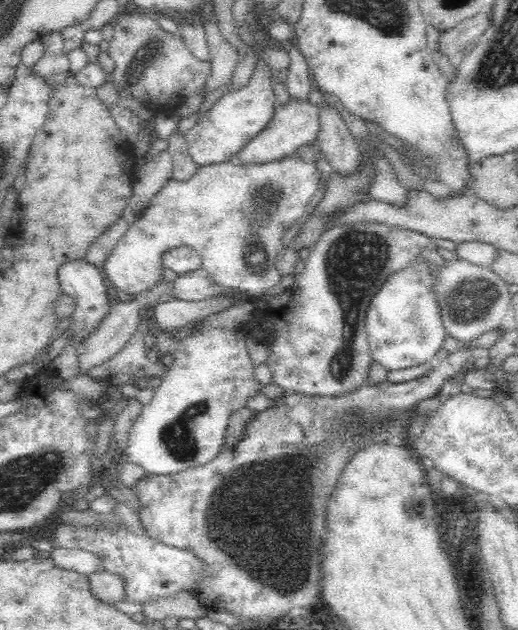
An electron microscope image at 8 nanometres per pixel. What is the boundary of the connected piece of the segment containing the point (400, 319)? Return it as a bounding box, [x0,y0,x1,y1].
[365,255,448,371]

